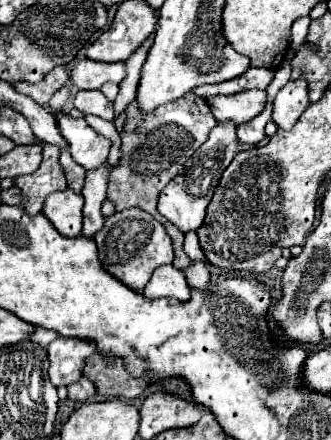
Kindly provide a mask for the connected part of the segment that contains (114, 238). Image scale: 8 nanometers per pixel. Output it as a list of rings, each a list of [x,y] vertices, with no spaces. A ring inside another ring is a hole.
[[[140,208],[114,212],[110,218],[106,218],[104,228],[94,236],[94,242],[98,246],[98,258],[102,260],[104,270],[134,292],[142,292],[152,272],[158,266],[170,264],[174,258],[172,240],[166,234],[164,226],[158,220],[154,220],[152,214]]]

